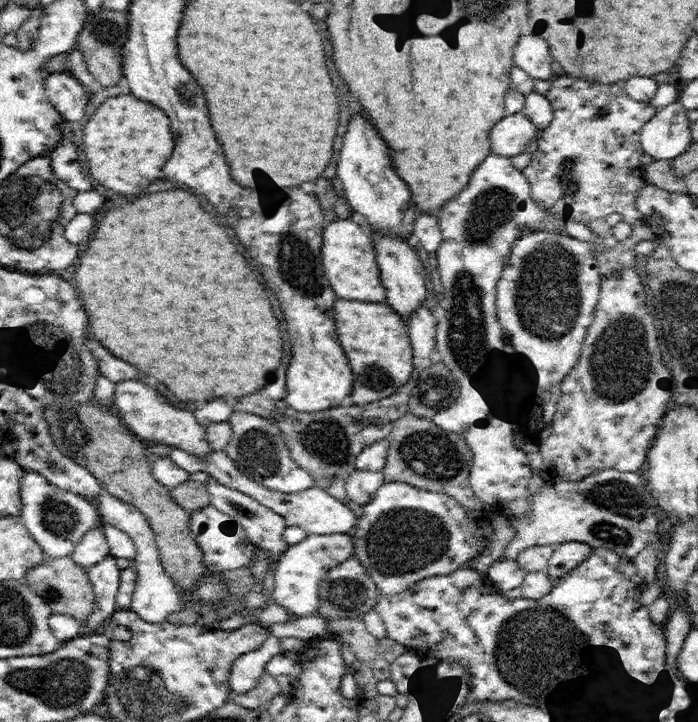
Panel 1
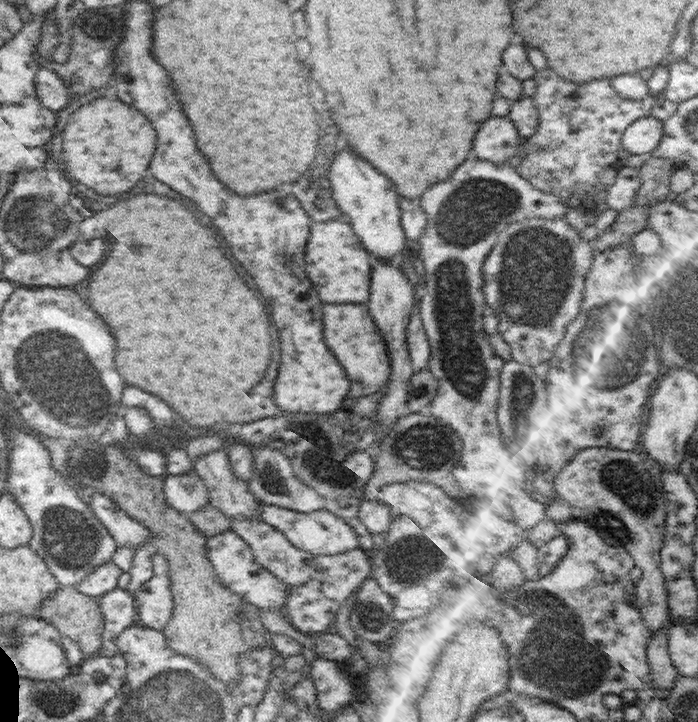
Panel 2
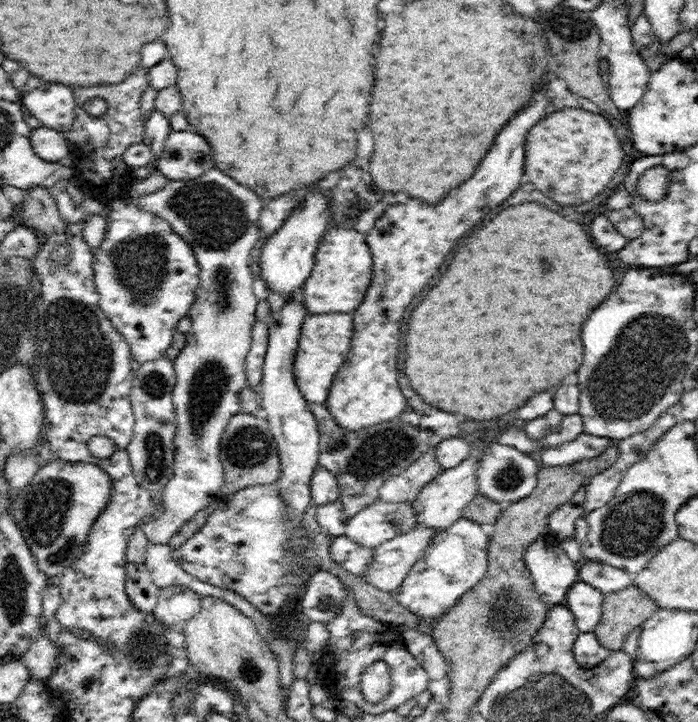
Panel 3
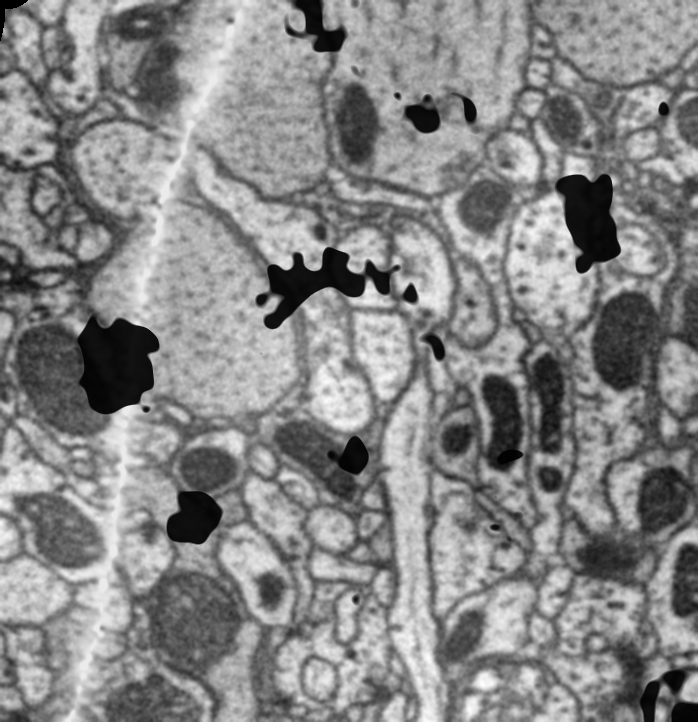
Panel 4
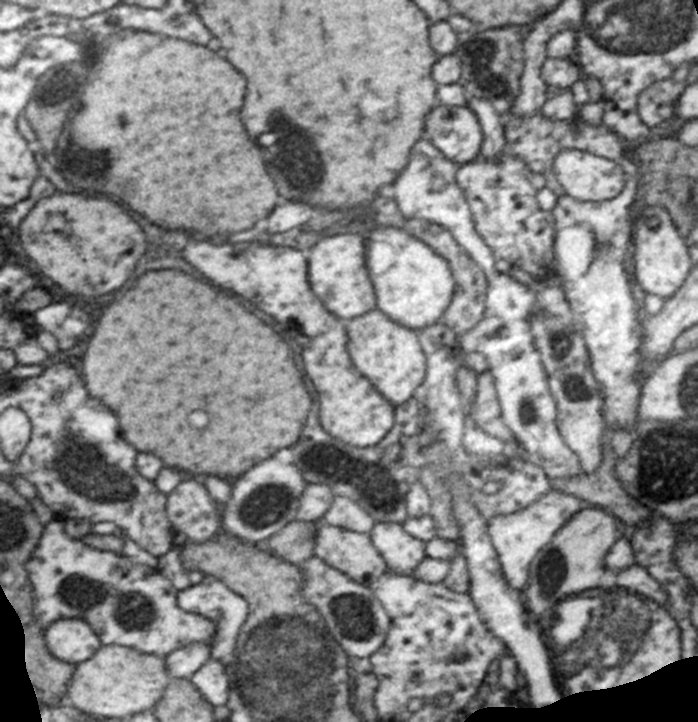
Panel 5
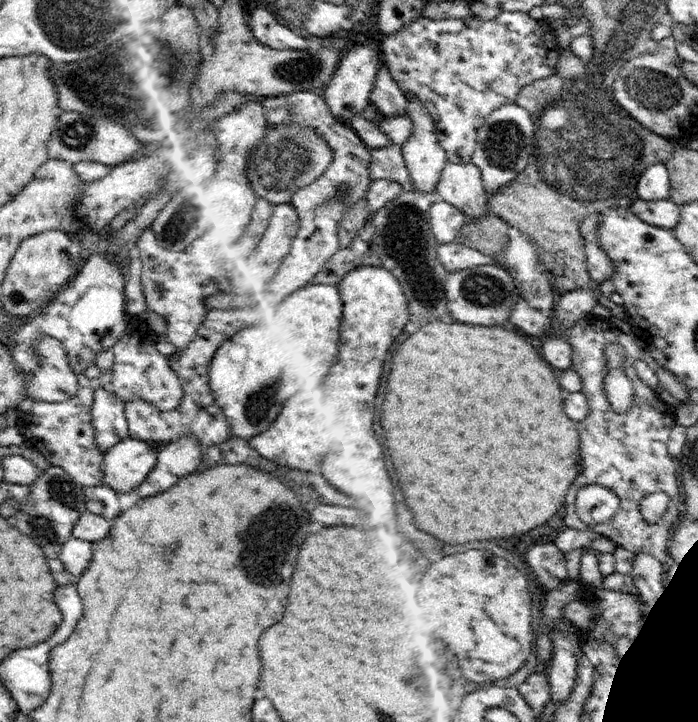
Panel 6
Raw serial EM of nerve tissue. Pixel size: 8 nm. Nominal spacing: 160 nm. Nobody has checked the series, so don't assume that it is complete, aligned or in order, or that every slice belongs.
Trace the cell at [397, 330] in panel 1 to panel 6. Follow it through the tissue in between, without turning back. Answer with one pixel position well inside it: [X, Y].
[309, 317]

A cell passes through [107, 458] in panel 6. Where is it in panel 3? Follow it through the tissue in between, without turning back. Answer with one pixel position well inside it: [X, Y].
[185, 155]

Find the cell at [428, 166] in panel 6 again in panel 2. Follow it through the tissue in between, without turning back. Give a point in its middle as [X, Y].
[320, 534]

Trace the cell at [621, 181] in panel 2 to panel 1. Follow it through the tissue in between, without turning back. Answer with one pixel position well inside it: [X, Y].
[696, 240]

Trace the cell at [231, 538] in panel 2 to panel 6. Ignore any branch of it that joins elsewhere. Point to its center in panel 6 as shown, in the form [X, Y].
[504, 144]

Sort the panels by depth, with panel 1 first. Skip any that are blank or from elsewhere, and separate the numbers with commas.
1, 2, 3, 4, 5, 6

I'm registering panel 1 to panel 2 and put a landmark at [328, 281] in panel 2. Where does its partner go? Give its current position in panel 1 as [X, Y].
[345, 286]

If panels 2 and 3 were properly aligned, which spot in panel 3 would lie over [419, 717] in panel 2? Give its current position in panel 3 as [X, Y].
[294, 713]

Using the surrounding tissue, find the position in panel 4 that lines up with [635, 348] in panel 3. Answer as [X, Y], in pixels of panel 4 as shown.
[61, 354]

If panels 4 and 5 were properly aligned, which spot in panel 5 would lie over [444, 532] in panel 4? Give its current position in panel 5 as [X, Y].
[492, 501]

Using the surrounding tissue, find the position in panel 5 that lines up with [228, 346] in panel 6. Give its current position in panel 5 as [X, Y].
[459, 300]

